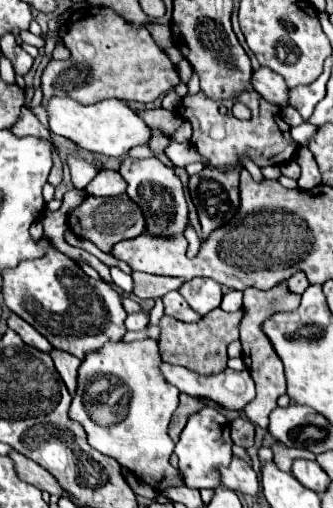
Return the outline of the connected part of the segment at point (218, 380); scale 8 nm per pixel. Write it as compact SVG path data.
M161 362L161 374L181 392L211 398L227 410L243 410L243 406L255 398L255 384L247 370L225 368L221 374L201 376L183 366Z

